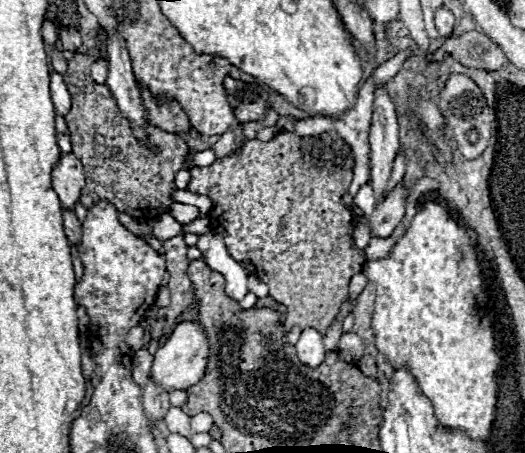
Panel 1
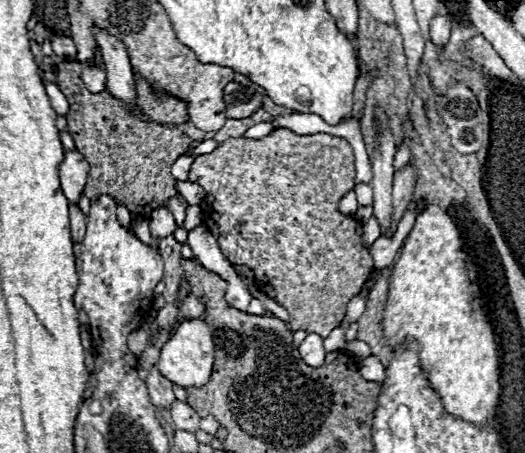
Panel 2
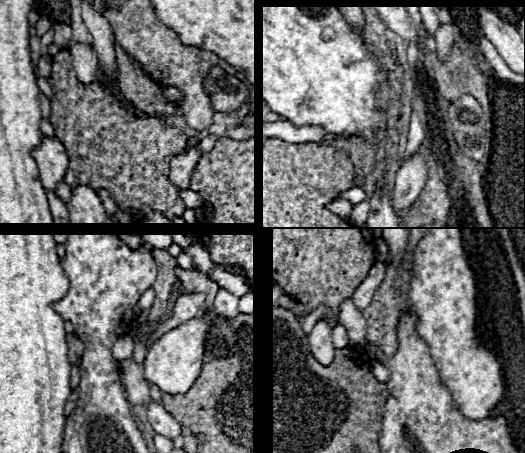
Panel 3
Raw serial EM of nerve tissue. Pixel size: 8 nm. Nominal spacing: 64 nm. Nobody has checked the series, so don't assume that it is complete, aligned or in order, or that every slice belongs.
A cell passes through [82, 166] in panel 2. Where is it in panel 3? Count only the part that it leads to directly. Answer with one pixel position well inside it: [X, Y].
[52, 156]

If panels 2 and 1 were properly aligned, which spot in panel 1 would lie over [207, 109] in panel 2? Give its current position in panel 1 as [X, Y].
[205, 108]

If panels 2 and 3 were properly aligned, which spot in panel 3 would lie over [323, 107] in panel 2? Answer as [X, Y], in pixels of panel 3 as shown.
[326, 115]

